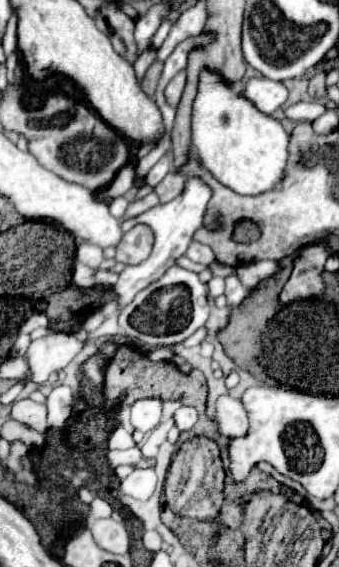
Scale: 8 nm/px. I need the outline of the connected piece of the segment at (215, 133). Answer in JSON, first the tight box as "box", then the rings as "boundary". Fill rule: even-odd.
{"box":[193,70,289,196],"boundary":[[[203,70],[199,82],[199,92],[193,102],[193,150],[205,170],[223,186],[245,196],[257,196],[279,186],[281,178],[285,178],[285,164],[289,158],[289,134],[281,126],[281,122],[273,120],[267,114],[261,114],[249,100],[245,100],[235,88],[223,82],[221,76],[217,76],[215,72]]]}

